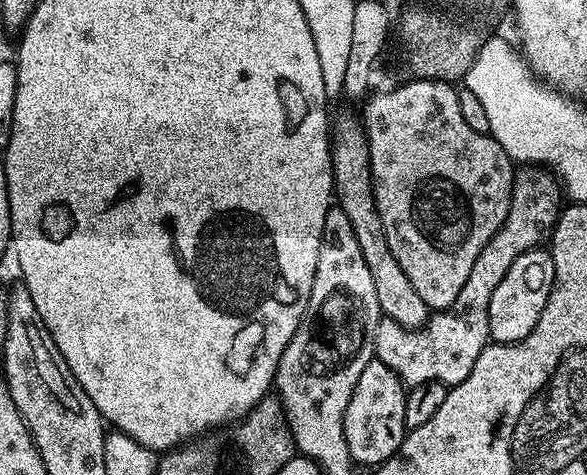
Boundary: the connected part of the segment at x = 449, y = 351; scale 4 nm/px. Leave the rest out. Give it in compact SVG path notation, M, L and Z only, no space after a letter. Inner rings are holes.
M529 164L518 169L513 176L511 204L505 217L505 223L495 232L495 236L479 252L479 260L475 260L475 268L471 268L471 276L467 276L467 284L463 284L463 292L447 310L430 313L423 328L401 326L395 320L382 317L375 328L375 344L373 352L376 361L387 364L400 376L406 387L424 382L442 382L447 387L467 380L467 372L475 368L475 360L479 360L479 352L490 345L489 336L489 301L499 288L499 280L511 268L511 264L523 252L538 249L541 242L550 237L557 225L557 217L563 209L563 186L556 177L549 175L548 169L537 164Z

